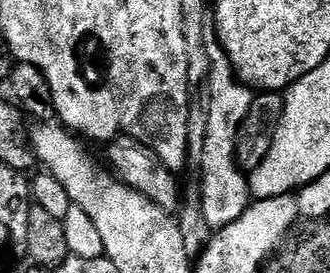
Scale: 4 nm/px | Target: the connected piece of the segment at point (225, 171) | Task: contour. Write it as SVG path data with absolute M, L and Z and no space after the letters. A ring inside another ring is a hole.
M207 41L206 48L210 57L210 75L205 84L205 92L209 95L208 128L204 138L203 164L200 169L202 176L200 201L203 223L210 228L212 226L221 228L237 220L252 202L250 186L246 183L247 175L238 167L234 153L238 129L244 116L248 116L248 108L252 108L255 91L238 79L218 41Z

